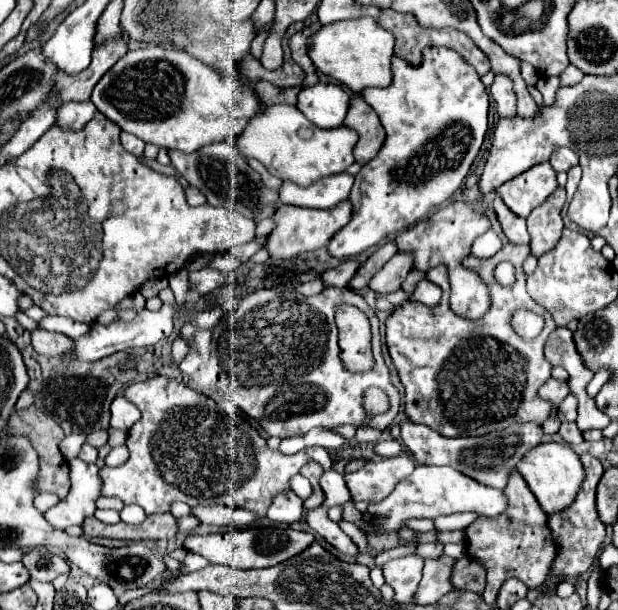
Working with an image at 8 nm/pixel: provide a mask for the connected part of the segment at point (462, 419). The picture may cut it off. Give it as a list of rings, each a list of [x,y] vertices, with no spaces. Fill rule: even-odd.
[[[505,244],[495,256],[479,260],[467,256],[465,268],[481,272],[492,298],[487,316],[467,320],[449,308],[449,274],[445,266],[430,269],[429,278],[443,288],[441,304],[429,308],[419,302],[403,302],[387,318],[387,348],[397,368],[399,380],[405,386],[405,414],[413,422],[421,422],[443,436],[483,436],[503,430],[517,422],[543,424],[553,404],[539,398],[537,388],[551,374],[551,364],[543,354],[547,336],[557,328],[553,318],[531,300],[525,290],[523,262],[529,256],[529,246]],[[499,262],[511,262],[517,270],[513,288],[499,288],[491,272]],[[531,310],[545,318],[545,328],[533,340],[523,340],[511,326],[513,312]]]

